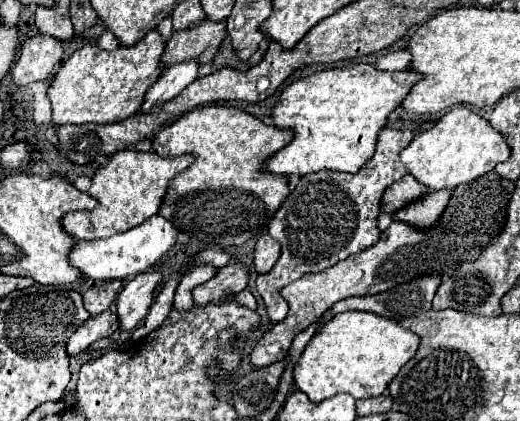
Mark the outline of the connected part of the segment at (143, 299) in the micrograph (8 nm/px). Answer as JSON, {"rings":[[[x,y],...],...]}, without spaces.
{"rings":[[[156,269],[152,273],[140,273],[120,291],[116,299],[116,315],[120,321],[120,331],[130,331],[142,323],[154,299],[154,291],[162,281],[162,273]]]}

